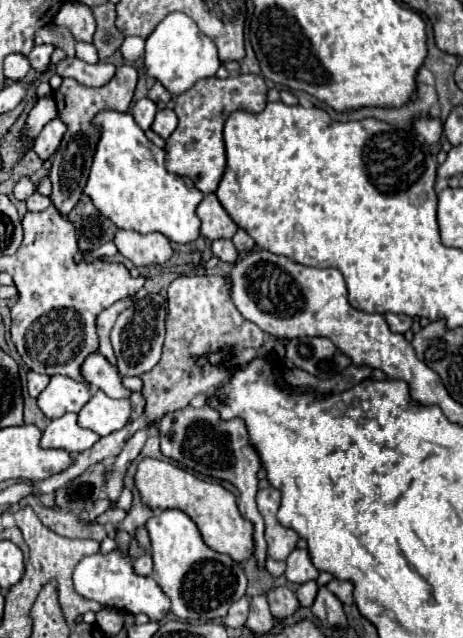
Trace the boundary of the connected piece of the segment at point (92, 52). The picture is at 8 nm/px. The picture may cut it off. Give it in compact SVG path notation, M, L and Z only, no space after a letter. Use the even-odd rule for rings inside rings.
M76 43L76 57L86 63L98 63L98 51L92 43Z

